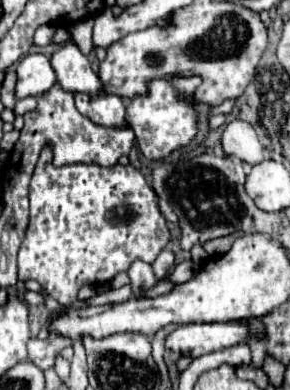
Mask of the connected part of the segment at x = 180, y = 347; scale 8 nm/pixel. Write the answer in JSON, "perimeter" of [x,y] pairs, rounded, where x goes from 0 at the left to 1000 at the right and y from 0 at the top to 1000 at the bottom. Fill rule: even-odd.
{"perimeter":[[[652,828],[610,838],[597,854],[576,859],[569,890],[659,915],[693,915],[707,905],[824,885],[859,854],[914,859],[914,838],[900,828],[831,833],[831,828]]]}

